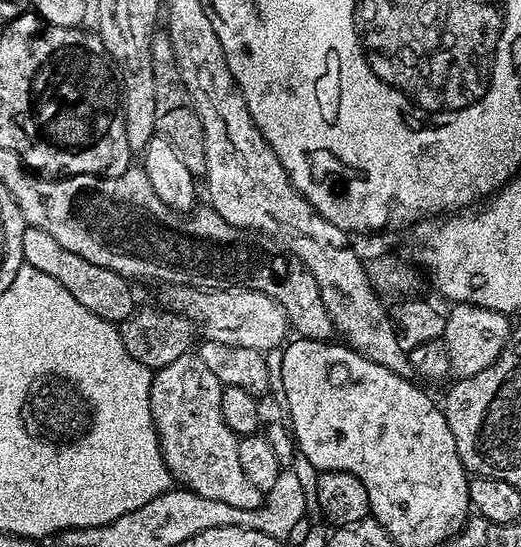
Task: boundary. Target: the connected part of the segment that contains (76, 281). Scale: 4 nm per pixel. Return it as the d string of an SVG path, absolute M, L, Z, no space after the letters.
M26 226L24 231L24 243L22 244L23 262L36 271L44 271L44 275L52 275L80 307L88 307L92 315L111 323L120 323L134 314L136 302L131 282L127 278L121 277L116 271L108 271L108 267L96 267L96 263L88 263L88 259L83 259L81 255L76 255L68 251L61 243L56 243L48 231L40 231L40 227Z

